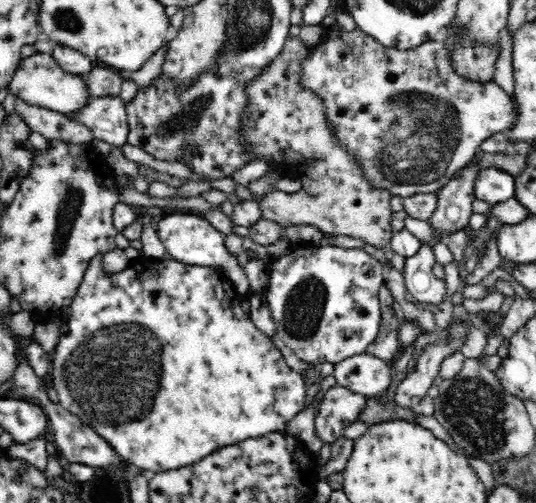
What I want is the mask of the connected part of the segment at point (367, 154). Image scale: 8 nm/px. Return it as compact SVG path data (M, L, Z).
M359 28L350 32L339 29L324 33L314 45L312 56L302 59L301 65L302 83L324 99L332 131L344 141L348 153L360 159L366 177L402 199L422 193L436 194L454 179L454 173L465 168L481 142L514 128L520 118L514 94L508 94L494 81L470 82L454 74L447 50L439 39L412 50L396 50L378 44Z

